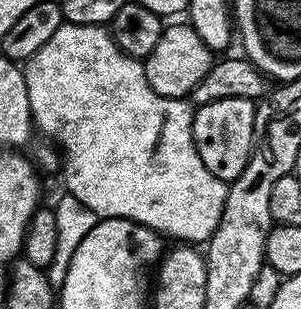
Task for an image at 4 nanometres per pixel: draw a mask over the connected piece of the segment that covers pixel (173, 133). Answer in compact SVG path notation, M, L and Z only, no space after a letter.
M64 21L60 25L60 29L56 29L56 33L52 33L52 38L41 49L36 49L36 53L32 53L30 59L25 60L24 78L28 89L30 118L34 120L35 128L39 132L43 131L48 138L62 143L60 155L64 160L64 167L66 163L65 190L68 194L76 197L77 201L83 202L98 217L131 219L133 223L144 225L151 231L159 232L163 236L171 235L174 241L185 241L190 245L202 245L210 240L222 216L227 184L223 180L217 179L208 169L208 165L204 165L204 161L200 161L200 153L196 153L196 145L192 137L194 111L191 104L186 99L165 99L164 96L158 95L156 89L152 89L152 85L148 85L145 62L133 59L131 55L119 49L105 26L76 25Z

